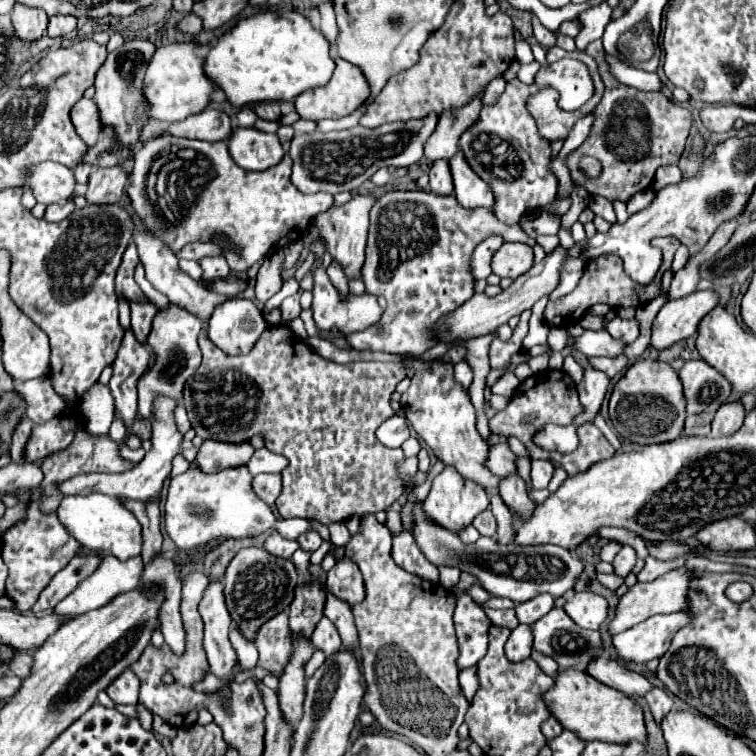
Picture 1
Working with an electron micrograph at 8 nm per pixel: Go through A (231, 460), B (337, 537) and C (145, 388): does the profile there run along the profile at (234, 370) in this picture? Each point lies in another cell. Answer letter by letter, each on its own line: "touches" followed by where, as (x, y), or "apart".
A: touches (225, 441)
B: touches (335, 521)
C: touches (182, 397)

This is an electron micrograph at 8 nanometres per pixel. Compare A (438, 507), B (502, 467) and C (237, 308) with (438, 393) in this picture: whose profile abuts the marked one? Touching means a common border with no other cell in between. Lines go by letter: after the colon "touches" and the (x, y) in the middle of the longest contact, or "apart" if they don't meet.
A: touches (468, 478)
B: touches (487, 467)
C: apart

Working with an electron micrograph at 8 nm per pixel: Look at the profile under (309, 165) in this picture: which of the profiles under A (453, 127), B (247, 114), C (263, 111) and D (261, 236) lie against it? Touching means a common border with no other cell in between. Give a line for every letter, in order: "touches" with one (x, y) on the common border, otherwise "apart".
A: touches (427, 138)
B: apart
C: apart
D: touches (297, 187)

